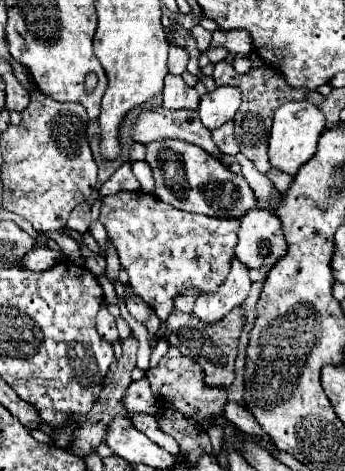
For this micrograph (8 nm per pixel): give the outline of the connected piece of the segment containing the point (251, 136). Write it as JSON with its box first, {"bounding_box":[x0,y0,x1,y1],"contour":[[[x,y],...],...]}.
{"bounding_box":[213,60,323,174],"contour":[[[223,60],[223,62],[215,64],[213,78],[215,78],[217,86],[237,86],[237,88],[241,88],[243,102],[241,102],[241,106],[235,114],[235,140],[239,144],[239,152],[243,156],[247,156],[255,164],[255,168],[263,174],[271,170],[271,164],[269,164],[269,158],[267,158],[267,146],[269,146],[267,140],[269,140],[269,132],[271,132],[273,110],[279,108],[285,102],[291,102],[291,100],[307,100],[315,106],[321,106],[321,102],[323,102],[323,96],[315,90],[295,90],[295,88],[287,86],[287,80],[271,66],[257,68],[257,70],[251,70],[247,74],[239,74],[239,72],[235,72],[235,68],[229,62]]]}

